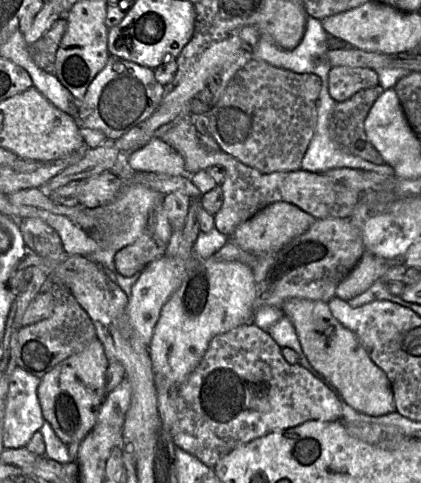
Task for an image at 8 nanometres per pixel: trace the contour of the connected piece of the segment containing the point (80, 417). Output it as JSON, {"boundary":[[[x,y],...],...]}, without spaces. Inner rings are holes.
{"boundary":[[[96,338],[41,378],[37,394],[43,417],[66,445],[82,442],[97,423],[98,412],[107,396],[105,377],[109,364],[103,344]]]}

